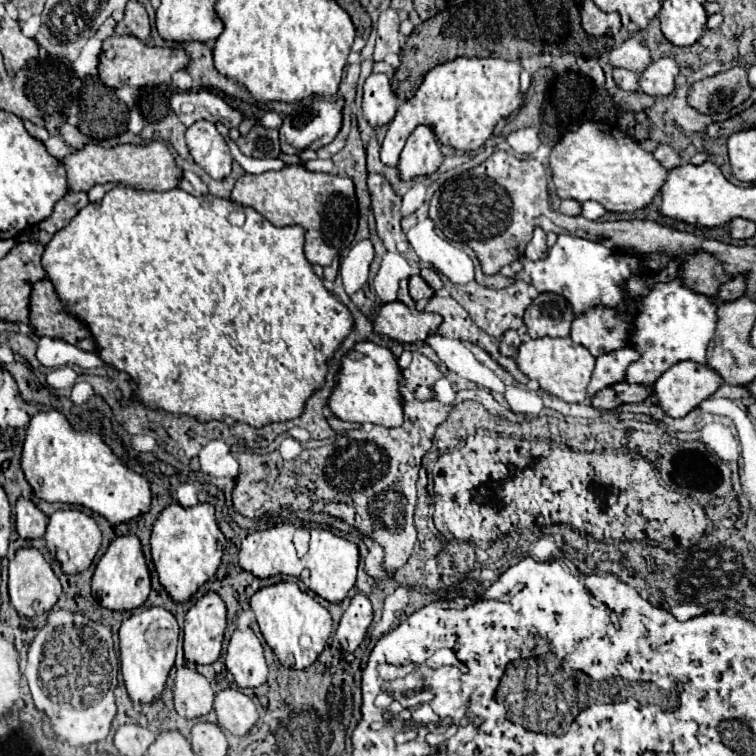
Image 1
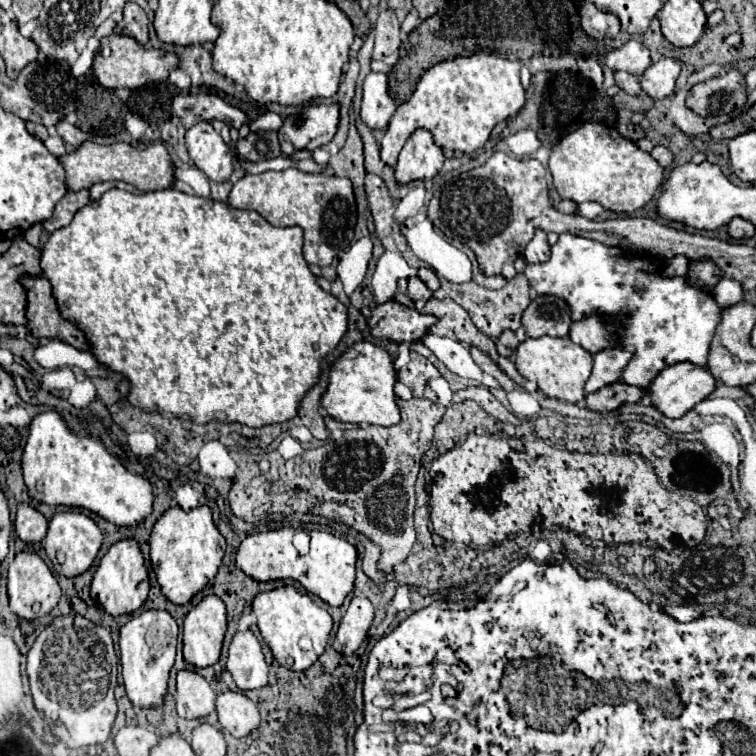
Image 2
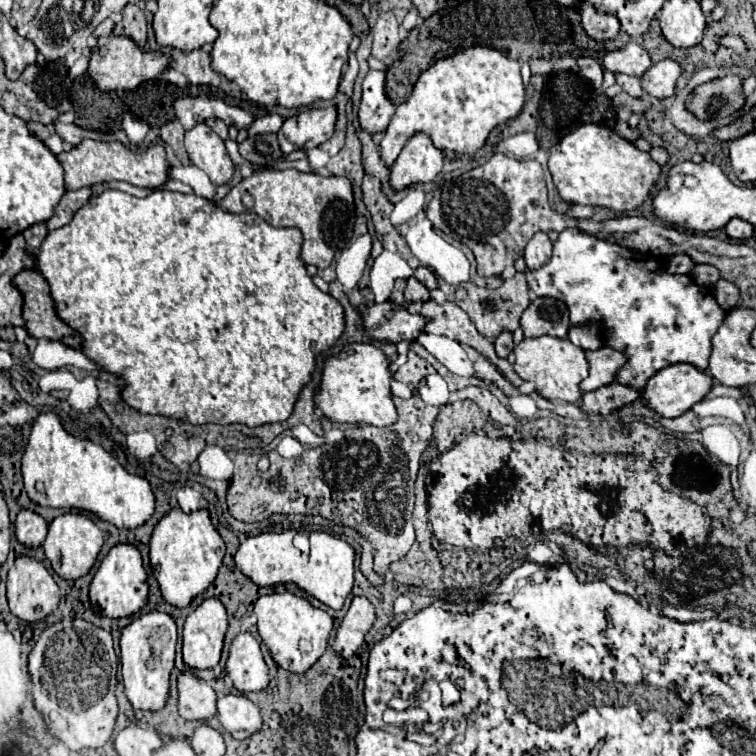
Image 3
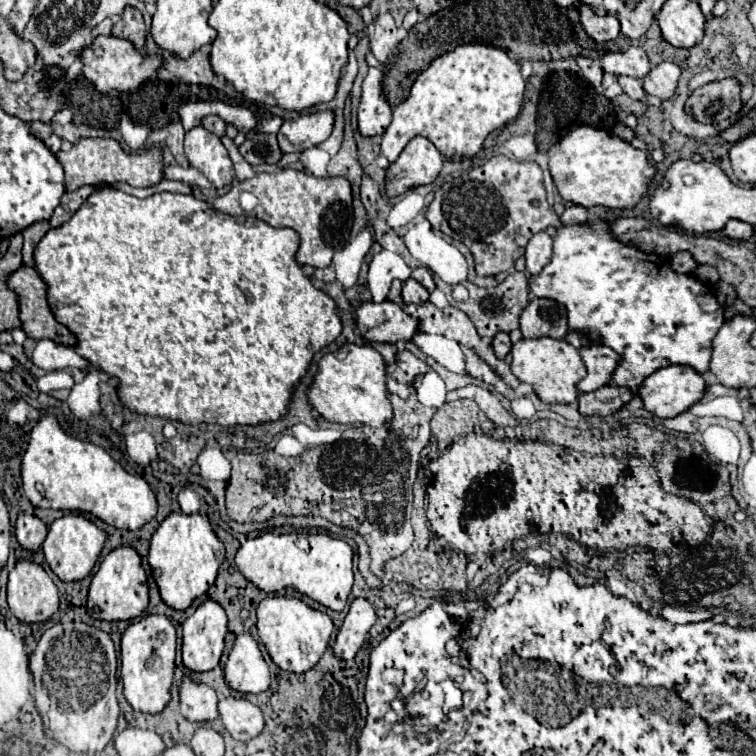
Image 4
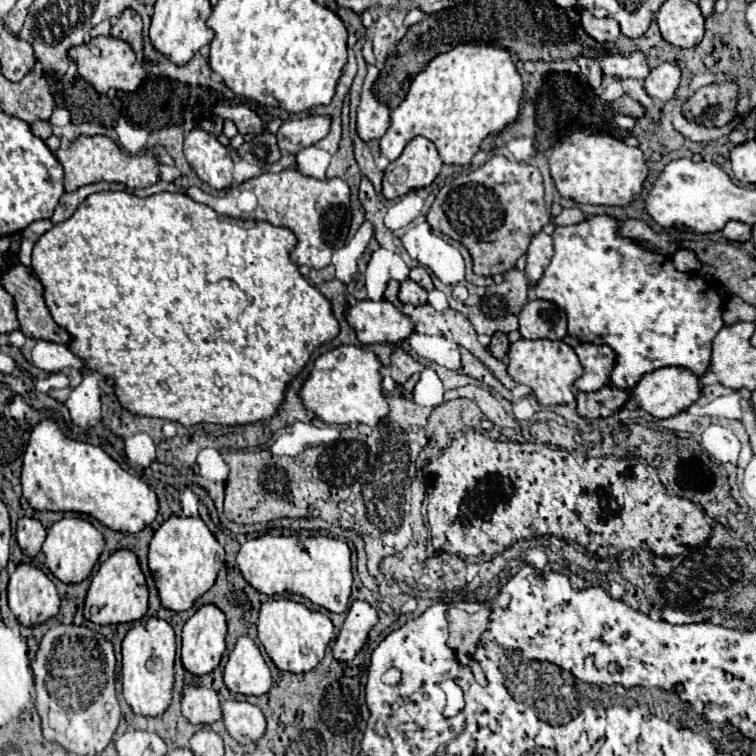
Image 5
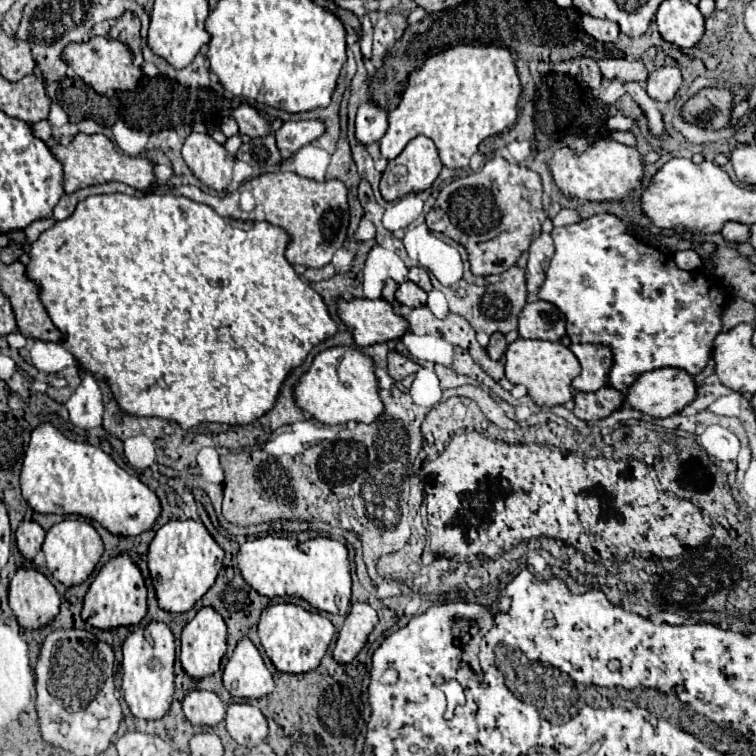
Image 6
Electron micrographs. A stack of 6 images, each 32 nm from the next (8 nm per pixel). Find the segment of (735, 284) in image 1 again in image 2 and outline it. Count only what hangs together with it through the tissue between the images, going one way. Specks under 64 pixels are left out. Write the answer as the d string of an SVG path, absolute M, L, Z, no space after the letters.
M722 278L714 288L713 295L717 304L723 309L741 301L744 291L737 280Z

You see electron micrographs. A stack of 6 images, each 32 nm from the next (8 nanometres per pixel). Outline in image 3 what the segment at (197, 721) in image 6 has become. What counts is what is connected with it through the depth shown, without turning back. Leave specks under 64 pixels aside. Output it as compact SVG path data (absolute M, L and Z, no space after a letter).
M184 672L178 676L178 710L186 720L210 720L216 716L216 692L204 680Z

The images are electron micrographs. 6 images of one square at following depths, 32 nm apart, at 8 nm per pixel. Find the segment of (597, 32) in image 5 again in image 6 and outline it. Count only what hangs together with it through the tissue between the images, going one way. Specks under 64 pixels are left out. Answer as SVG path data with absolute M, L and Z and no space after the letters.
M582 16L582 28L594 36L600 42L616 42L620 28L616 22L608 18L594 18L594 16Z

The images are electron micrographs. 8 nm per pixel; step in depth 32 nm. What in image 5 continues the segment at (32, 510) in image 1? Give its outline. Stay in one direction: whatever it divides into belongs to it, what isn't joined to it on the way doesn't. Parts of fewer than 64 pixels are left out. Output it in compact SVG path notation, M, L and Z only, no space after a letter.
M20 518L18 528L16 528L16 540L22 552L30 558L34 558L46 538L46 528L36 520L36 518Z

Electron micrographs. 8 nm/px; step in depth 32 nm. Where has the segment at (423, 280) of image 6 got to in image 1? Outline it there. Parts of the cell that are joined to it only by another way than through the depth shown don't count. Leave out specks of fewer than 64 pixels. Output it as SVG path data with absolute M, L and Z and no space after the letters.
M422 268L422 270L420 270L420 276L424 278L424 282L426 282L432 290L440 290L440 288L442 288L442 280L440 280L440 276L438 276L432 268Z

